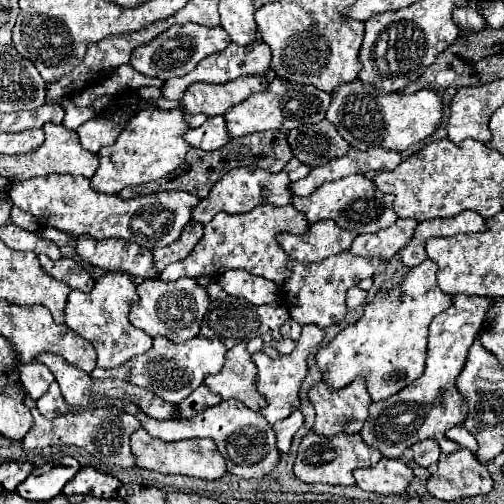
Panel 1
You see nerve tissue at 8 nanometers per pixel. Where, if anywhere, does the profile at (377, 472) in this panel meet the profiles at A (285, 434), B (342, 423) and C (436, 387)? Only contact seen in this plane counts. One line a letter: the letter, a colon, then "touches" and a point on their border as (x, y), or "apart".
A: apart
B: apart
C: touches (391, 458)

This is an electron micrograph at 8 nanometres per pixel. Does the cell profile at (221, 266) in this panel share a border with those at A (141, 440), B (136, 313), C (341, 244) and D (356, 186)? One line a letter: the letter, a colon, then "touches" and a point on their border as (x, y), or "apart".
A: apart
B: touches (176, 279)
C: touches (289, 233)
D: touches (300, 212)

